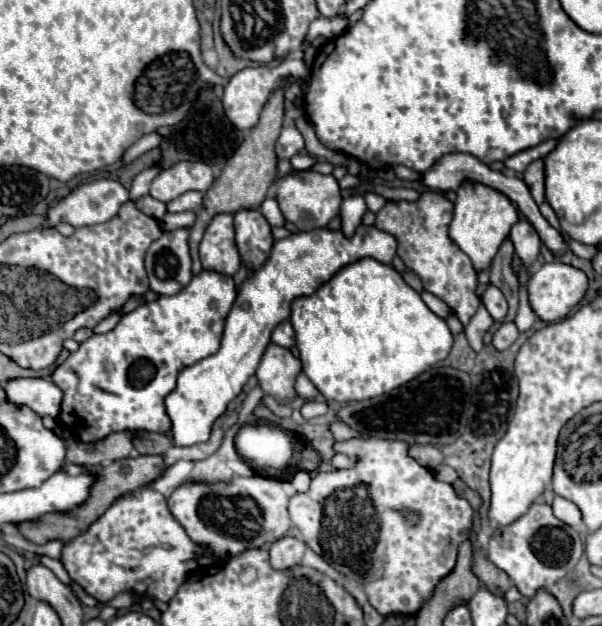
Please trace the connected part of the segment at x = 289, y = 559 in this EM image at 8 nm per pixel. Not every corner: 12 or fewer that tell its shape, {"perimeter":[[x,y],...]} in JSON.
{"perimeter":[[284,537],[270,545],[274,569],[302,561],[306,543]]}

